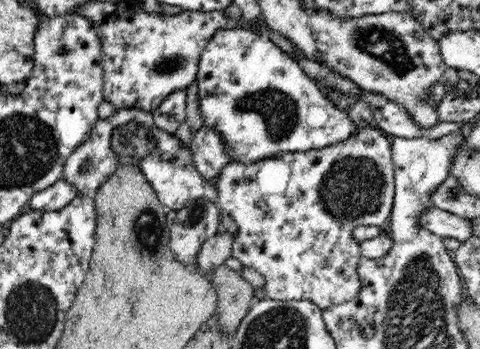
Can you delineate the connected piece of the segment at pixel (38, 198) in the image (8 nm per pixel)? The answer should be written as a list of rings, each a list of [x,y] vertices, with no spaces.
[[[61,179],[47,189],[34,193],[29,200],[29,207],[32,210],[59,211],[77,195],[76,187]]]

